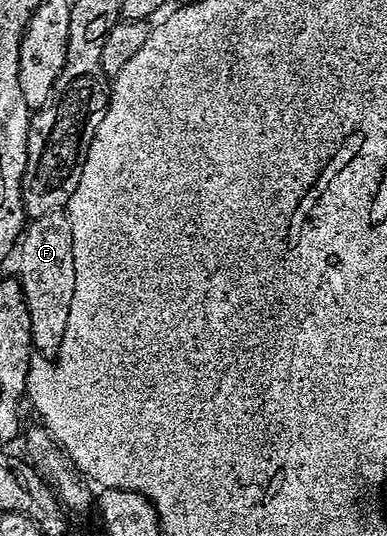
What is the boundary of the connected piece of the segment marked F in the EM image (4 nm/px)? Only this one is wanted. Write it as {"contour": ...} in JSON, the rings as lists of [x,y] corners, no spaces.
{"contour":[[[55,210],[54,212],[46,212],[46,216],[38,216],[31,219],[24,227],[24,233],[18,243],[18,254],[20,250],[20,271],[18,277],[20,279],[20,287],[24,290],[26,296],[26,306],[30,312],[30,332],[32,333],[32,344],[37,351],[55,352],[60,349],[62,344],[62,336],[66,336],[66,319],[70,316],[70,300],[74,300],[74,252],[72,251],[72,225],[64,210]]]}

